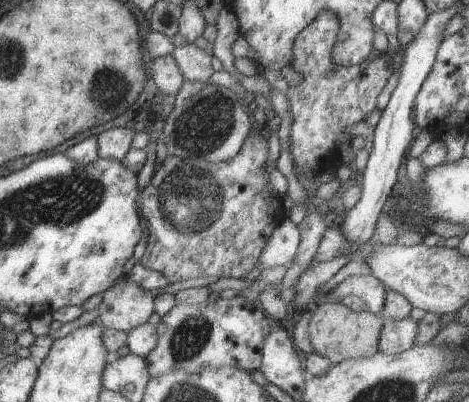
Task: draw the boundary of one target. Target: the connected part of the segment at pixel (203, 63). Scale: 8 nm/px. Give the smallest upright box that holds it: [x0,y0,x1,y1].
[170,44,213,82]

